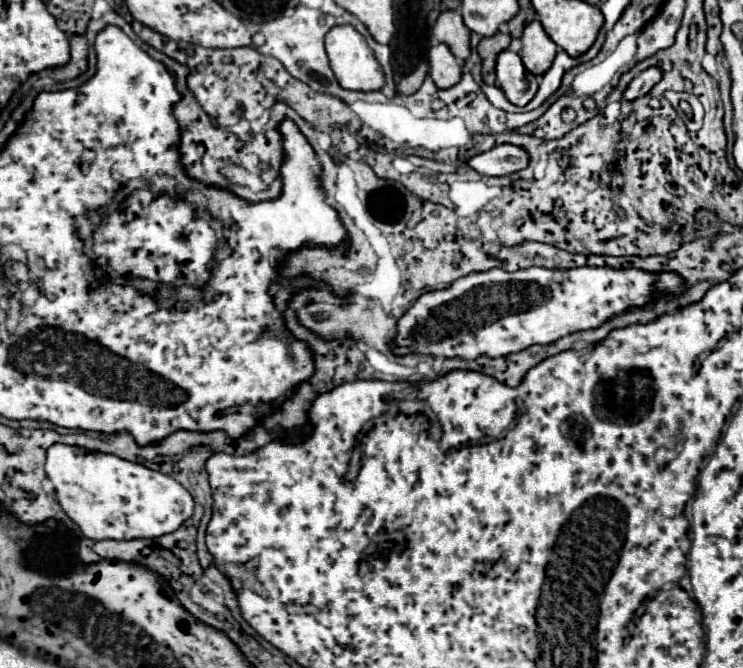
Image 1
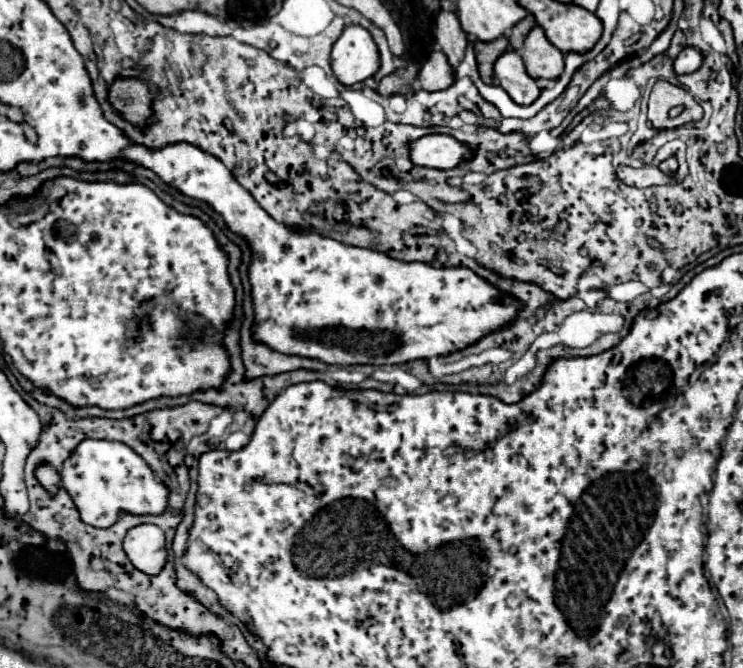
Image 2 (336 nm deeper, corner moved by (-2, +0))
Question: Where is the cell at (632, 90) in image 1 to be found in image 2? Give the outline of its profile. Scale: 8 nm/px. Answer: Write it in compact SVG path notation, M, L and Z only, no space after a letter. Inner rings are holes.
M686 47L678 53L678 57L674 59L674 71L678 75L684 75L684 73L694 73L698 67L702 65L702 53L694 47Z

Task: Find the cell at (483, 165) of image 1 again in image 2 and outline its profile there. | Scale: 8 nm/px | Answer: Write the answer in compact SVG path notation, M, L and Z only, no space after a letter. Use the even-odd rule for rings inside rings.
M426 135L414 141L410 149L412 149L412 163L430 169L456 169L462 163L462 159L470 159L470 147L466 147L466 143L450 135Z

